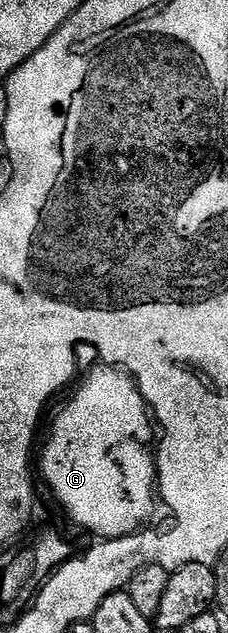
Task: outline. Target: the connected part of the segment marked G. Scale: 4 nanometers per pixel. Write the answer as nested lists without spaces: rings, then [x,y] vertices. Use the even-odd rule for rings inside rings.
[[[101,366],[78,388],[78,393],[71,395],[70,412],[58,420],[58,432],[54,432],[54,440],[50,440],[50,448],[46,448],[46,453],[42,455],[45,459],[45,469],[40,473],[45,485],[58,499],[59,504],[68,515],[74,519],[76,525],[84,528],[88,532],[98,535],[99,539],[116,539],[121,536],[131,536],[138,534],[147,527],[150,515],[154,512],[154,500],[156,504],[156,481],[158,479],[158,465],[156,463],[156,424],[152,419],[152,413],[146,404],[146,399],[140,394],[133,376],[123,372],[117,366]]]

